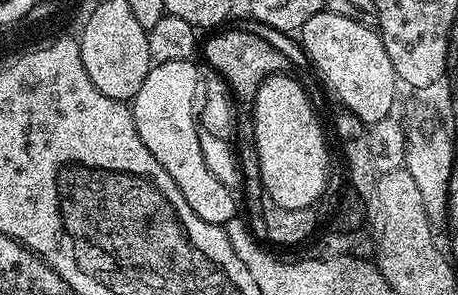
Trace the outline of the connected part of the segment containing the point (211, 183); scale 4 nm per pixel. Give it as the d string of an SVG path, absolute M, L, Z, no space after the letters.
M192 61L178 63L153 64L152 70L142 79L142 87L138 87L138 95L132 98L130 108L134 127L138 135L142 135L142 143L150 150L150 155L162 163L166 175L174 179L178 191L186 198L186 203L194 207L194 215L206 219L206 223L224 227L237 216L237 194L231 189L222 187L218 179L214 179L214 171L206 167L206 159L202 155L202 143L198 143L196 118L198 116L198 89L200 73Z

